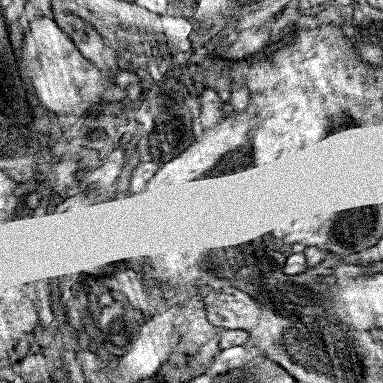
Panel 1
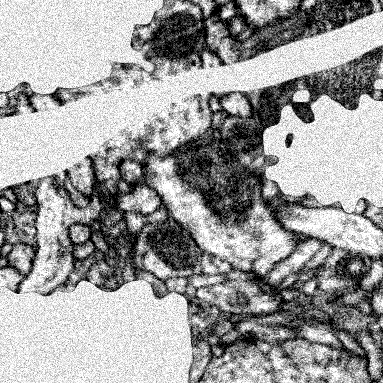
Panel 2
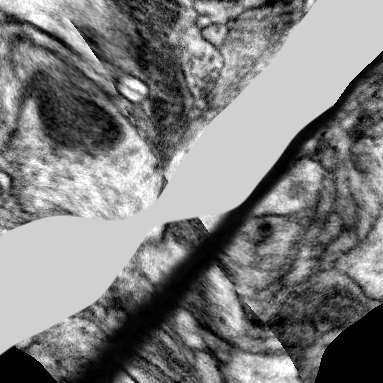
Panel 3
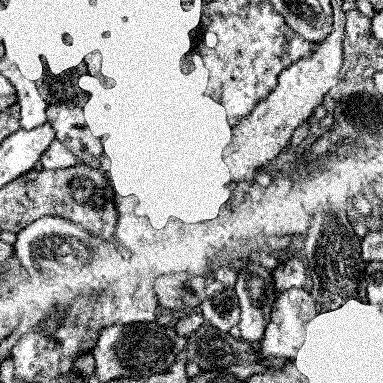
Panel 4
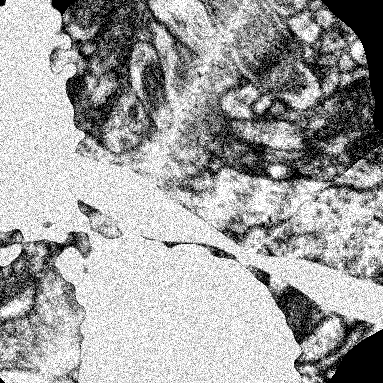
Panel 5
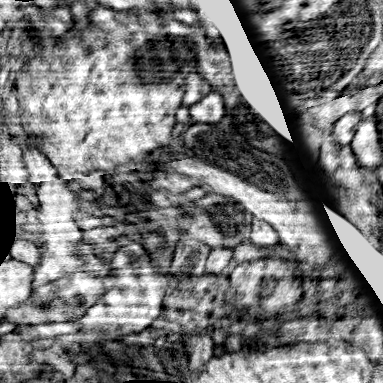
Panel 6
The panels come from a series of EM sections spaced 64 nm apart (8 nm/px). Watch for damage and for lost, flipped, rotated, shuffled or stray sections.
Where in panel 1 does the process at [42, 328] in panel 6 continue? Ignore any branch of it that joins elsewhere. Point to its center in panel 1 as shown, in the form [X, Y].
[36, 7]

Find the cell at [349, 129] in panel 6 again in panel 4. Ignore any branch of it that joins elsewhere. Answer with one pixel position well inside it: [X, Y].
[57, 157]

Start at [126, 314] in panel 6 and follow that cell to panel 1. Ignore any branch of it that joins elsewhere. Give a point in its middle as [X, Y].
[61, 78]

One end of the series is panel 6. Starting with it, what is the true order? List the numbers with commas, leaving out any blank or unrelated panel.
6, 2, 1, 3, 5, 4

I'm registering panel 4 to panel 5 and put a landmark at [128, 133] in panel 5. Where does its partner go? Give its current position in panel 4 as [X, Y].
[184, 287]

